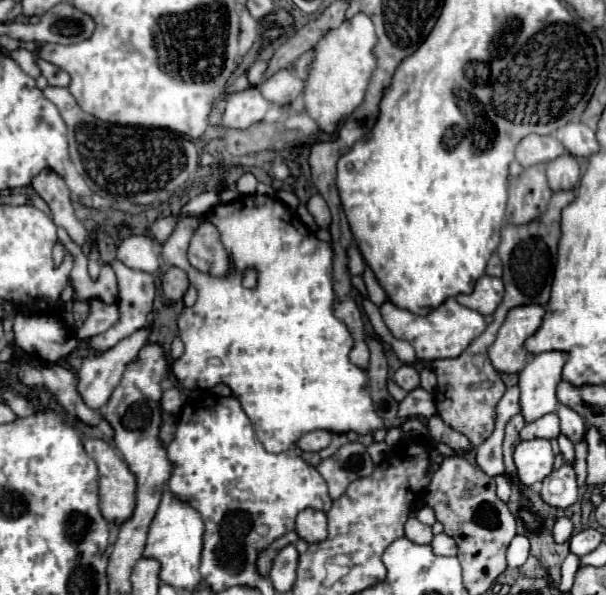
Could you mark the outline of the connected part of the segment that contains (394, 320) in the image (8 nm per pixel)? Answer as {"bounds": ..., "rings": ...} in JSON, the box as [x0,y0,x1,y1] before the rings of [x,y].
{"bounds":[381,297,487,361],"rings":[[[453,297],[447,299],[443,305],[439,305],[437,309],[431,309],[427,315],[415,315],[409,313],[405,309],[395,307],[389,299],[381,305],[381,315],[385,325],[389,327],[389,331],[393,333],[395,339],[405,339],[413,345],[415,355],[419,361],[435,361],[435,359],[445,359],[445,357],[459,357],[469,343],[479,337],[487,323],[483,319],[481,313],[459,305]]]}

